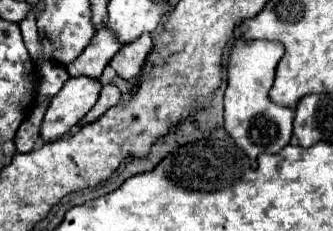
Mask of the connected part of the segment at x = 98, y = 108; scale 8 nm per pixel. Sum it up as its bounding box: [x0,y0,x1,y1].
[80,83,122,125]

